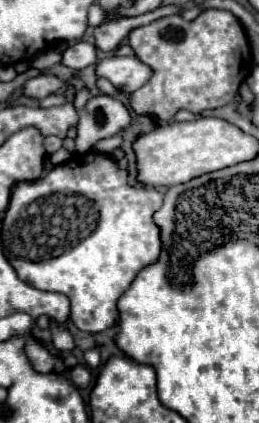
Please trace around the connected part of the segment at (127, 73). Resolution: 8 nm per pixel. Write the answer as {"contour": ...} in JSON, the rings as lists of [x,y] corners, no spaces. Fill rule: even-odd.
{"contour":[[[113,55],[97,63],[97,77],[109,79],[121,93],[129,95],[151,77],[151,69],[145,63],[137,61],[137,57]]]}

